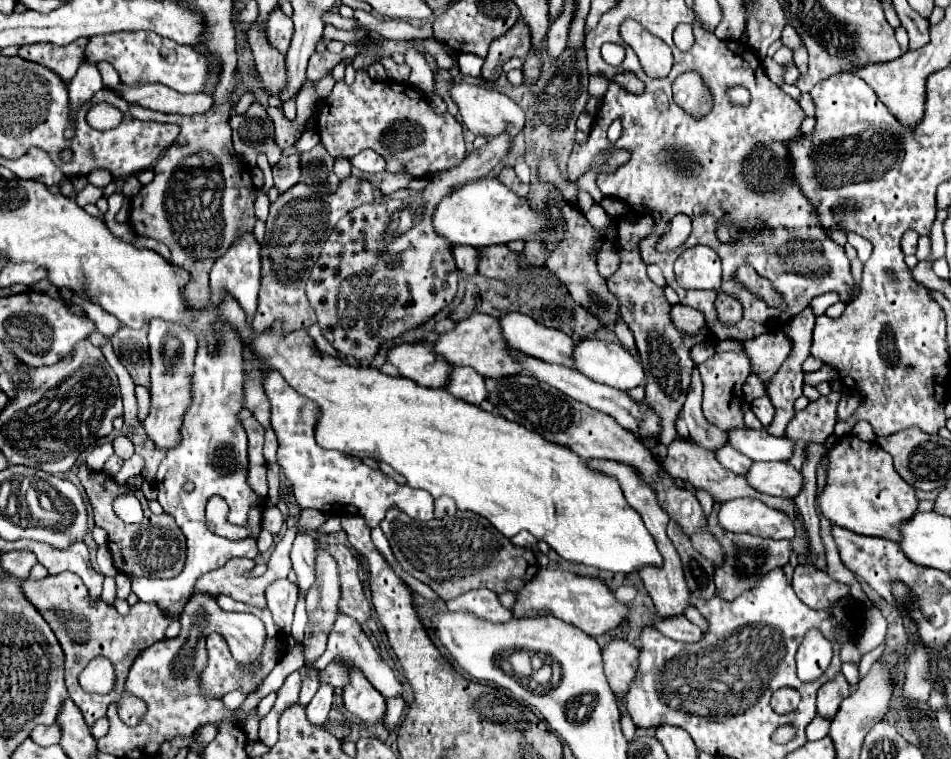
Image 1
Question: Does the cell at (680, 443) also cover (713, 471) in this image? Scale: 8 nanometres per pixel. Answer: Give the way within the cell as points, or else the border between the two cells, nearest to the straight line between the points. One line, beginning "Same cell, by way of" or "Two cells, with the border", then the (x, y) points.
Same cell, by way of (695, 460)

